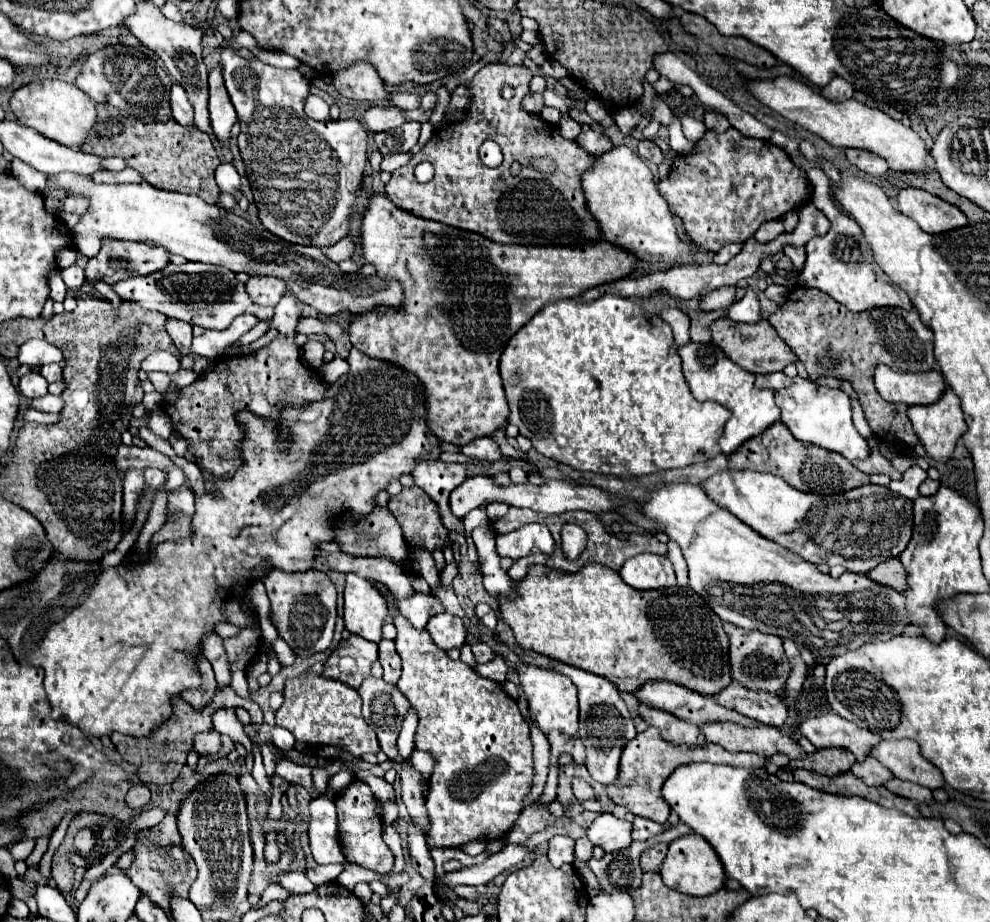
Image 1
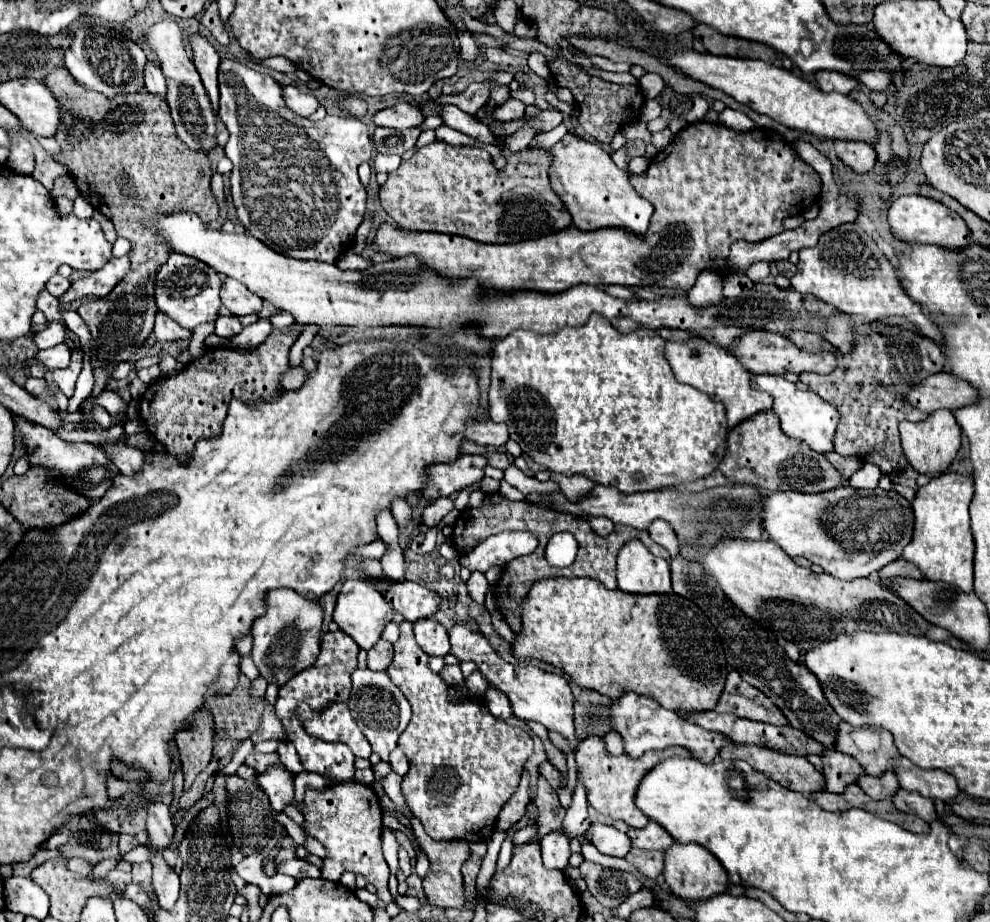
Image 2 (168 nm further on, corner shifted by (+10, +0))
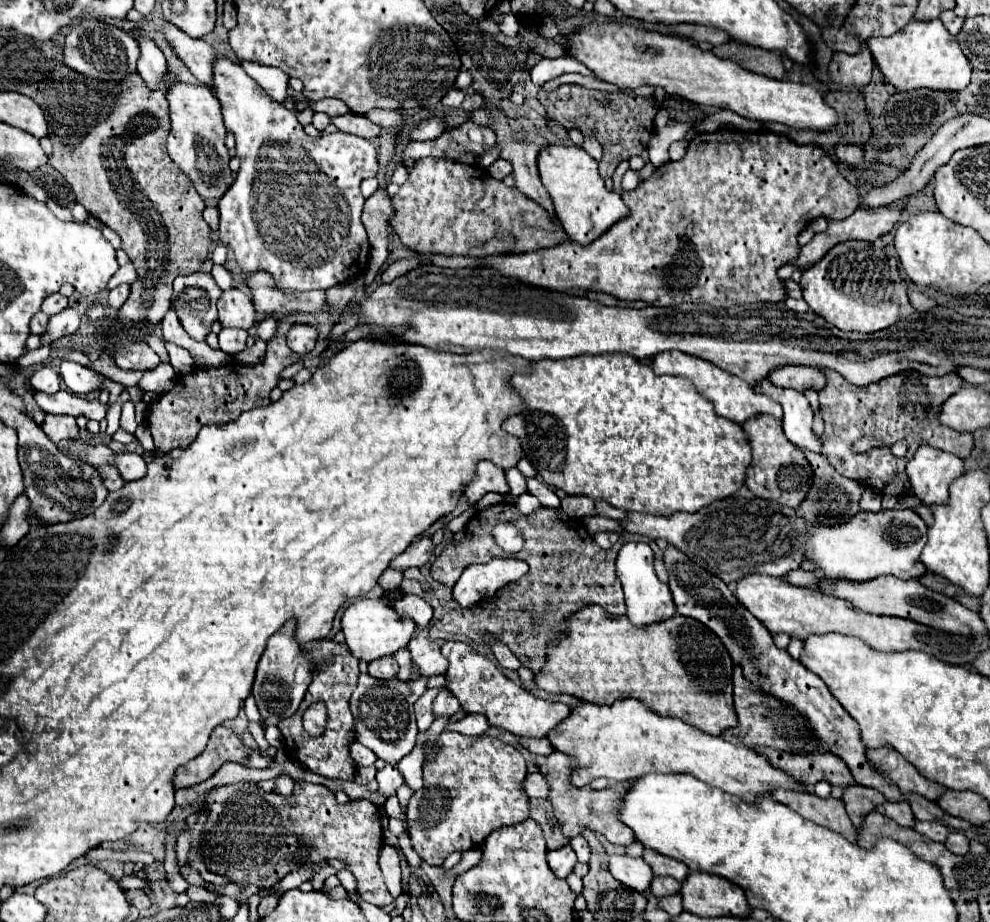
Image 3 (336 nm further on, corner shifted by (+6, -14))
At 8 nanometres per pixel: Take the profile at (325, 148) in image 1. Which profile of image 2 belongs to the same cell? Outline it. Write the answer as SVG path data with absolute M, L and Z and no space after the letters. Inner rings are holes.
M221 60L219 92L221 100L217 116L231 132L225 154L233 162L229 184L237 220L251 236L283 256L335 264L353 244L355 230L363 222L367 192L359 182L357 166L369 162L373 156L369 128L353 116L327 116L317 122L297 116L283 102L279 82L269 74L245 68L245 64L237 60Z

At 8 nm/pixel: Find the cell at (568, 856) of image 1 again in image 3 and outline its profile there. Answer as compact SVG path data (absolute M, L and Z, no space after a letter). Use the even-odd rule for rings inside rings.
M563 846L557 850L549 850L547 862L557 878L567 878L573 872L573 866L577 864L577 856L571 846Z

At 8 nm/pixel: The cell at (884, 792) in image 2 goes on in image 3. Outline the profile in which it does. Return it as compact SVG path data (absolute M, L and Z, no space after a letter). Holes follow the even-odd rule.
M883 802L881 806L877 806L877 812L881 812L881 814L885 814L887 818L893 818L895 822L899 822L901 826L911 826L911 822L915 820L913 818L913 812L911 812L911 808L909 808L909 804L907 802Z

